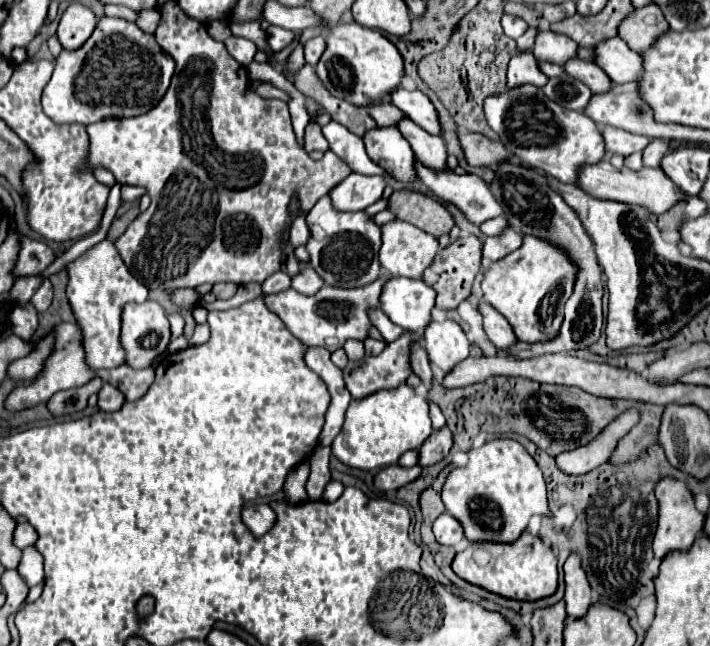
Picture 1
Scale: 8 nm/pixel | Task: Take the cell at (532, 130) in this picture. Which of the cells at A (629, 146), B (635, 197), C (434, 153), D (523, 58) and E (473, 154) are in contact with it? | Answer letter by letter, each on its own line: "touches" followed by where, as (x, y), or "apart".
A: touches (603, 142)
B: touches (585, 164)
C: apart
D: touches (525, 83)
E: touches (504, 146)

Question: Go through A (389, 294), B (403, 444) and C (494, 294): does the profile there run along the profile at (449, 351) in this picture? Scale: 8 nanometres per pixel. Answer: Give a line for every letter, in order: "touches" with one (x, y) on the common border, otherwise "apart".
A: touches (427, 324)
B: apart
C: apart

